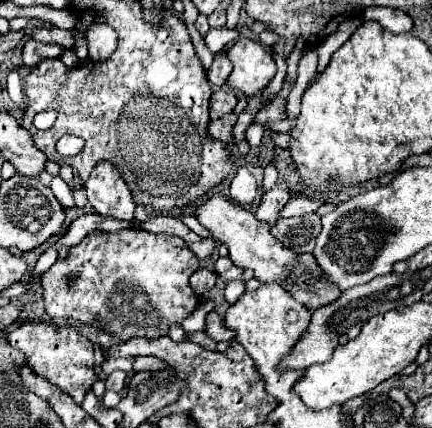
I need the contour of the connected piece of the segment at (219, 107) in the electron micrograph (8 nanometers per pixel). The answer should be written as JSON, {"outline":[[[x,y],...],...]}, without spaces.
{"outline":[[[216,89],[212,93],[212,101],[210,101],[210,119],[218,119],[230,111],[234,111],[238,99],[232,91],[224,91],[224,89]]]}

